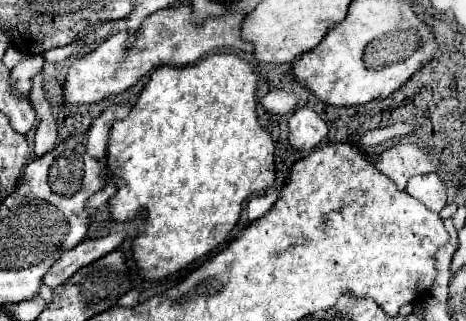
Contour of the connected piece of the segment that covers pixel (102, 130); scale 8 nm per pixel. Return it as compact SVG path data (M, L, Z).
M109 108L107 112L103 112L93 126L87 132L87 142L85 142L85 150L89 156L93 156L95 160L103 160L107 154L107 136L113 124L113 108Z

